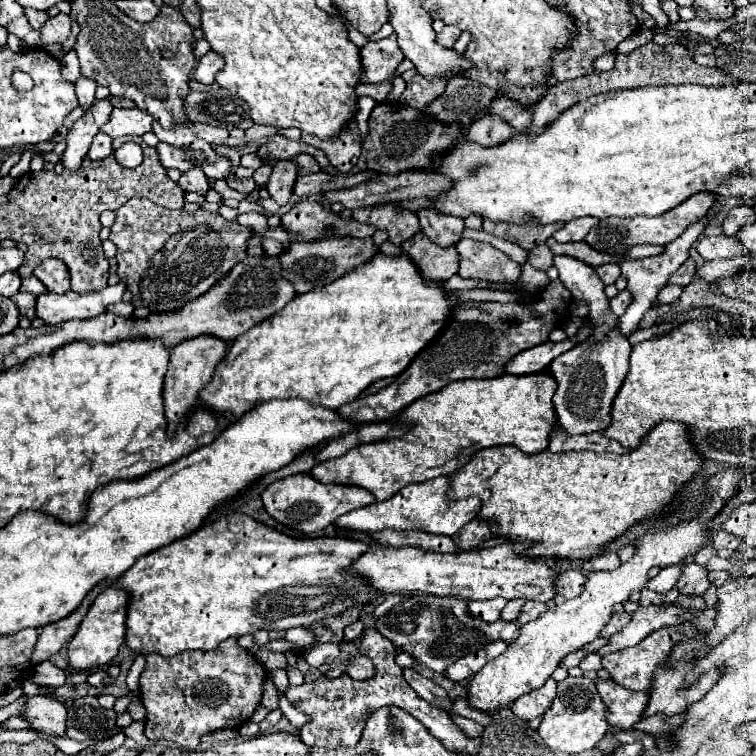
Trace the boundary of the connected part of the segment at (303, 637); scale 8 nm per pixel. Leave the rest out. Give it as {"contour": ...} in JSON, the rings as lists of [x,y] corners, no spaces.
{"contour":[[[293,628],[293,630],[287,630],[285,640],[293,642],[297,646],[307,646],[307,644],[315,642],[315,634],[311,634],[311,630],[307,630],[307,628]]]}

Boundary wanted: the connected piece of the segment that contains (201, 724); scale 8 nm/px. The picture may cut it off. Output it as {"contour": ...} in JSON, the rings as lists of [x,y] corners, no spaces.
{"contour":[[[227,638],[213,652],[187,650],[173,658],[165,658],[159,654],[145,656],[145,670],[139,678],[141,684],[141,702],[147,710],[145,720],[145,736],[149,740],[171,740],[183,748],[197,748],[199,736],[205,732],[215,732],[221,728],[239,728],[245,724],[255,708],[261,702],[261,686],[265,680],[263,666],[255,660],[253,654],[237,646],[237,638]]]}

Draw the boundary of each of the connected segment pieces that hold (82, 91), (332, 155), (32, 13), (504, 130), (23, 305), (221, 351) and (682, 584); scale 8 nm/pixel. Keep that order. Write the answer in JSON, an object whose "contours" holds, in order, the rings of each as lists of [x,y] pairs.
{"contours":[[[[79,76],[77,82],[75,82],[75,90],[77,90],[77,98],[79,98],[79,104],[83,110],[89,110],[93,100],[95,100],[95,88],[97,88],[97,82],[93,80],[87,80],[85,76]]],[[[353,122],[353,132],[343,132],[341,138],[337,140],[319,140],[317,136],[309,136],[309,134],[301,134],[301,140],[323,150],[329,164],[338,171],[347,173],[355,166],[359,154],[361,154],[361,140],[359,140],[359,130]]],[[[25,8],[25,16],[27,16],[27,20],[29,20],[33,30],[39,30],[49,18],[47,12],[39,12],[39,10],[33,10],[33,8]]],[[[485,114],[483,118],[475,120],[467,130],[467,140],[475,142],[475,144],[483,144],[485,148],[491,148],[495,144],[503,144],[511,136],[513,136],[513,128],[491,114]]],[[[15,294],[13,298],[11,298],[17,306],[19,306],[19,310],[21,310],[21,314],[23,316],[27,316],[29,320],[35,320],[37,318],[37,314],[35,314],[35,296],[31,296],[31,294]]],[[[195,336],[195,340],[185,340],[183,344],[171,348],[171,360],[163,386],[163,404],[165,404],[165,416],[169,420],[167,426],[169,434],[175,432],[177,424],[187,416],[187,412],[197,406],[199,390],[211,380],[215,366],[225,358],[225,354],[227,354],[227,342],[215,340],[213,336]]],[[[685,564],[681,568],[681,576],[675,584],[675,588],[685,596],[703,596],[709,588],[707,570],[699,564]]]]}

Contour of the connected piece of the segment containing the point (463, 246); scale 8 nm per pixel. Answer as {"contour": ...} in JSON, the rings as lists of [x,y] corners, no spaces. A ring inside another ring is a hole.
{"contour":[[[459,240],[459,274],[463,278],[483,278],[489,282],[517,282],[521,266],[487,242]]]}

